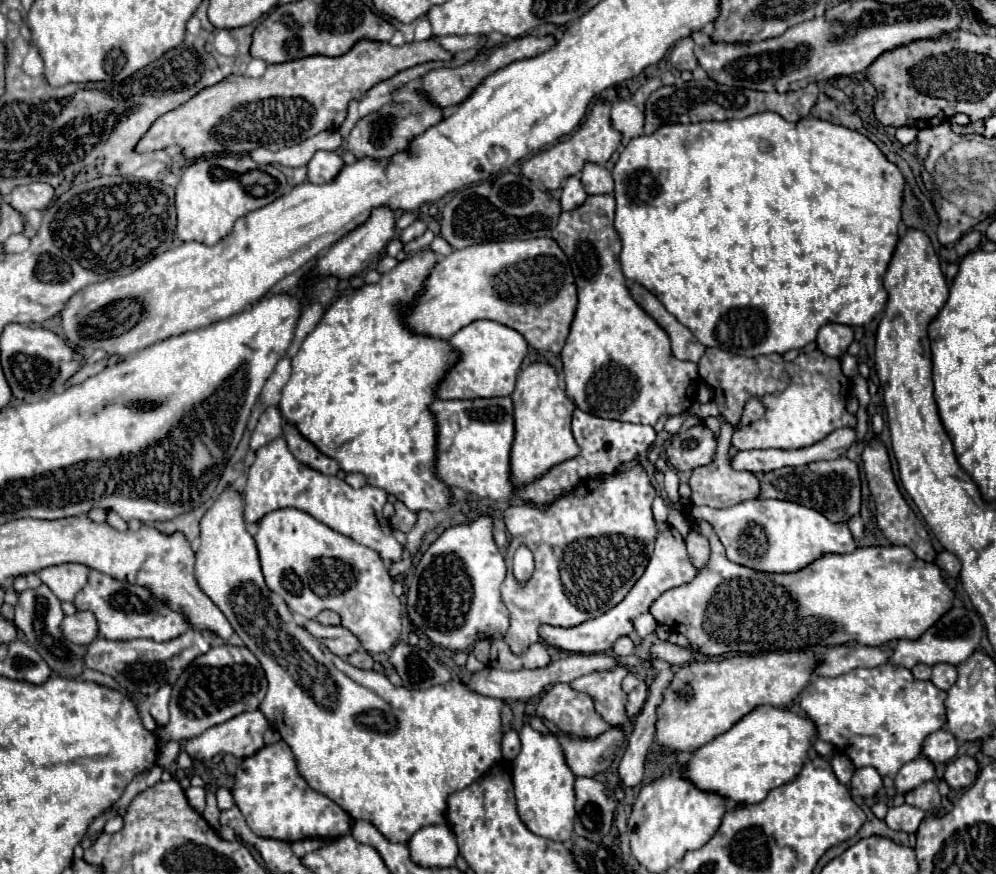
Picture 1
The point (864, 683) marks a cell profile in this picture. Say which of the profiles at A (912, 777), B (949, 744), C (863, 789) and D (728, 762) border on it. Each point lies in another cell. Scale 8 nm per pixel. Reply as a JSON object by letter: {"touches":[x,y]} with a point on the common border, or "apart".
{"A":{"touches":[906,763]},"B":{"touches":[927,737]},"C":{"touches":[873,767]},"D":{"touches":[813,722]}}

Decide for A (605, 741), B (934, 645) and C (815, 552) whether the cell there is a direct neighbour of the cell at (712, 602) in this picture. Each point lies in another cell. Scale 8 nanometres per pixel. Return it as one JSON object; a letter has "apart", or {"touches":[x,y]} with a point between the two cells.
{"A":"apart","B":{"touches":[929,628]},"C":{"touches":[765,571]}}

